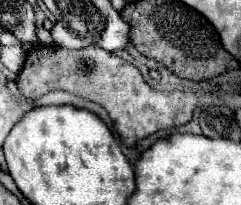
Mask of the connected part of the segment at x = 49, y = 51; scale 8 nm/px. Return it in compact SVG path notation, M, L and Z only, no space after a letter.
M60 46L32 48L26 56L16 84L18 90L30 98L38 98L52 90L66 90L102 106L110 114L120 142L128 148L136 146L140 140L148 138L154 132L178 128L190 122L200 100L200 92L194 92L190 88L174 92L158 92L150 88L136 66L128 64L116 54L94 46L86 50L68 50Z

